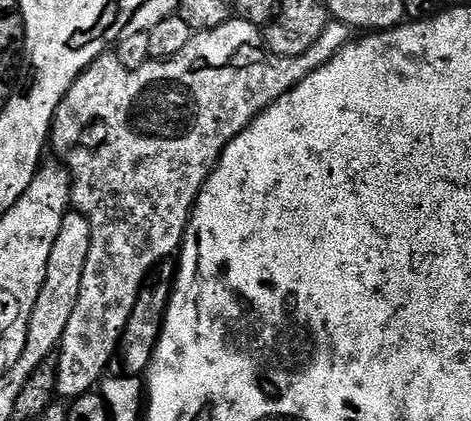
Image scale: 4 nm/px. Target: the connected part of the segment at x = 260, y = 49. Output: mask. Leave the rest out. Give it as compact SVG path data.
M239 16L233 17L231 22L222 24L213 30L202 30L193 33L190 44L178 52L178 56L163 60L149 60L142 64L136 71L128 71L118 62L118 56L114 52L105 52L97 56L88 67L74 80L74 84L66 92L66 96L58 104L58 112L52 121L52 133L50 135L51 149L56 149L56 154L61 163L66 167L72 180L71 205L75 213L86 216L90 224L92 239L90 240L90 256L86 256L86 272L82 272L82 288L78 292L78 304L74 304L74 316L70 316L70 324L66 324L66 332L62 336L58 354L58 378L61 383L69 382L76 389L76 392L88 392L92 386L101 381L109 373L108 365L112 362L112 357L117 357L118 351L122 346L124 329L130 320L130 312L134 312L134 304L138 292L149 281L148 273L152 266L156 266L167 254L175 255L179 251L184 233L188 227L188 217L192 214L192 209L196 203L196 197L200 194L200 189L206 184L206 180L212 175L212 169L216 167L220 154L228 146L234 136L238 136L255 119L257 114L274 101L275 98L282 97L286 92L290 92L296 87L303 78L310 72L314 72L320 66L324 66L332 57L338 53L350 40L349 27L342 23L332 20L328 27L302 52L302 56L293 58L283 58L273 54L264 44L264 36L261 27L243 22Z

